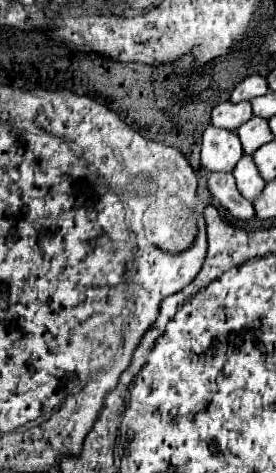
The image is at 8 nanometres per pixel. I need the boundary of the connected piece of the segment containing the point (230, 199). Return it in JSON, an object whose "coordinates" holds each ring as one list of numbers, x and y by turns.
{"coordinates":[[211,173,209,175,209,191,213,193,215,199,219,199,219,203,237,219,247,221,255,217,253,211,253,203,247,201,235,187,235,179,231,173]]}

